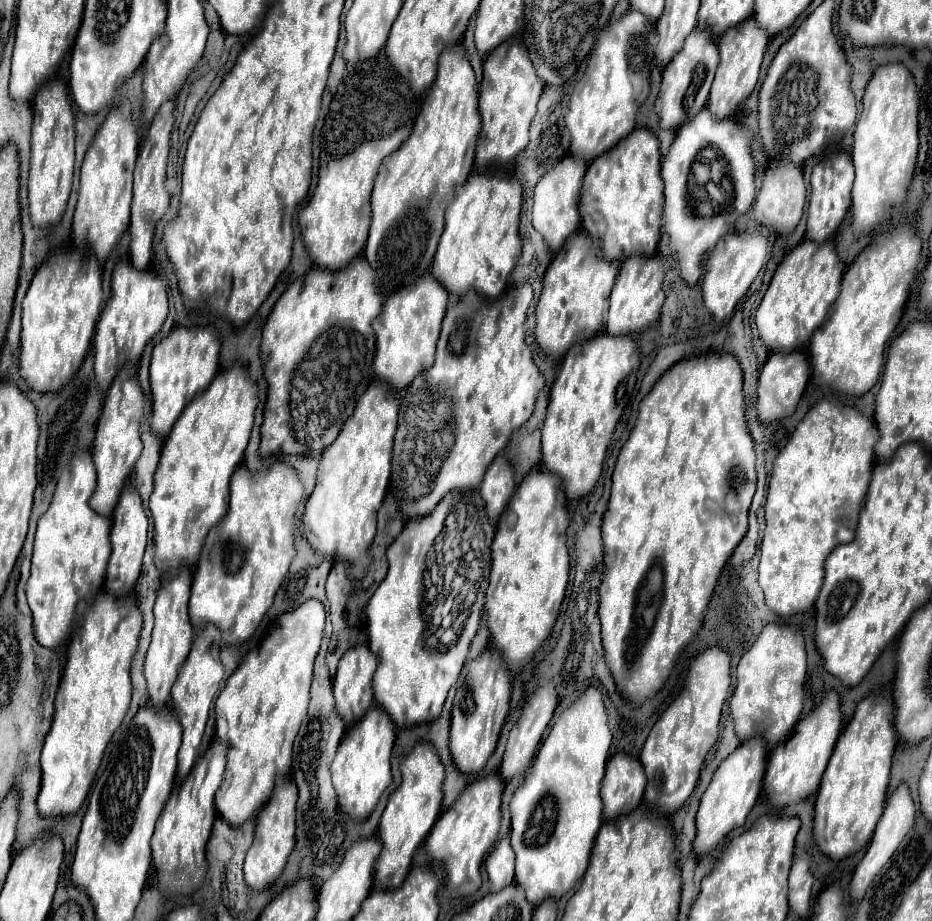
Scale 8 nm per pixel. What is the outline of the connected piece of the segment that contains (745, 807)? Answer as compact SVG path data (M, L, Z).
M752 738L748 742L742 742L716 770L712 776L710 786L702 794L698 816L696 816L696 838L694 838L694 854L704 856L718 848L718 844L726 838L730 830L736 826L742 826L746 822L748 812L758 800L762 778L764 778L764 766L766 766L768 750L760 738Z

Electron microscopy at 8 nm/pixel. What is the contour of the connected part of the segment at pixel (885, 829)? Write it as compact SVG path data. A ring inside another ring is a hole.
M900 784L898 790L888 798L888 806L886 806L886 810L884 810L884 814L882 814L882 818L880 818L880 822L876 826L876 834L872 836L872 842L870 842L864 858L858 862L858 866L854 870L854 876L850 880L850 896L852 896L852 900L862 900L864 898L864 894L866 894L868 886L872 884L872 880L876 878L876 874L892 858L892 854L896 852L898 844L904 840L904 836L912 828L912 824L914 824L914 812L916 810L914 810L914 802L912 802L912 796L908 792L908 786Z

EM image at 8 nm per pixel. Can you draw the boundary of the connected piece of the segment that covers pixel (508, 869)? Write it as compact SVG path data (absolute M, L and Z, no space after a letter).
M502 838L486 858L486 872L490 878L490 890L500 892L514 882L514 850L510 838Z

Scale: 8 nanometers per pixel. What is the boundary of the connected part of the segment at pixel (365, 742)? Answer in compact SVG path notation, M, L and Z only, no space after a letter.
M378 706L368 710L368 714L342 738L330 770L340 810L346 812L352 820L356 822L366 820L376 808L382 792L392 782L392 766L390 766L392 746L394 746L394 722Z

